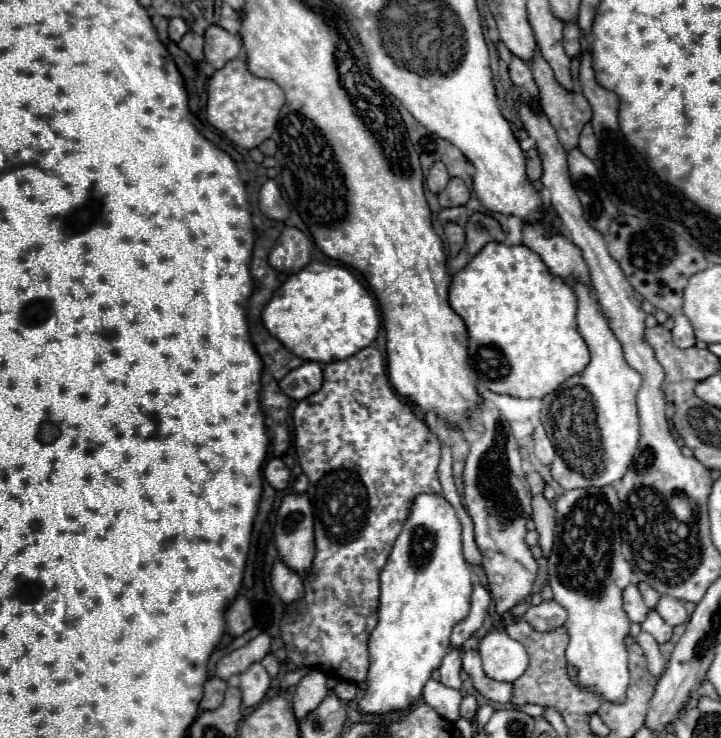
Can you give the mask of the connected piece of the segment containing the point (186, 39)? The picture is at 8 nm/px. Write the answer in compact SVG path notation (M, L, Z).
M187 31L179 41L179 47L191 55L195 61L203 61L203 35Z

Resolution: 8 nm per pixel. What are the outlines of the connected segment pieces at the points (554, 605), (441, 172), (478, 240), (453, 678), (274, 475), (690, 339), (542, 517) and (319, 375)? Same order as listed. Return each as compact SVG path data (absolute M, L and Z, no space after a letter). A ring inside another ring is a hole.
M541 601L539 605L531 605L523 619L535 629L535 631L555 631L561 627L567 619L567 611L557 601Z
M437 161L431 169L429 169L429 175L427 175L427 187L431 193L439 193L445 189L449 181L449 173L445 169L445 163L443 161Z
M473 213L467 221L465 233L467 233L465 249L469 255L477 255L477 251L481 251L481 247L489 241L505 241L501 225L487 213Z
M451 647L447 651L447 655L443 657L443 663L439 667L439 673L441 673L441 683L445 683L447 687L461 689L461 685L463 685L461 679L459 679L461 655L463 655L463 649L461 647Z
M273 457L273 459L265 465L263 475L265 475L267 483L269 483L273 489L277 489L277 491L285 489L285 487L289 485L289 477L291 477L289 469L285 467L285 463L283 463L279 457Z
M675 315L675 327L671 333L673 333L673 343L681 349L693 347L697 343L693 335L693 327L685 315Z
M543 493L533 495L533 521L539 533L539 545L543 549L543 555L549 557L549 551L553 547L553 531L555 531L555 509L553 503L545 499Z
M307 361L301 367L289 371L285 379L281 379L281 389L295 401L301 401L313 391L319 391L323 383L323 369L315 361Z

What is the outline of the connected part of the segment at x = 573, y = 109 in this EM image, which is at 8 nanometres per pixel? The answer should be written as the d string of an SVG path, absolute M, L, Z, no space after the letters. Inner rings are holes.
M539 51L535 53L535 57L533 57L533 61L531 61L531 71L533 71L533 79L535 79L537 87L539 87L543 113L547 115L547 119L551 121L551 125L555 127L555 131L557 131L557 135L559 135L563 147L565 147L565 151L575 149L577 143L579 143L579 133L581 133L583 125L589 123L589 121L591 121L591 115L593 115L593 113L591 113L591 107L589 107L589 101L587 101L581 93L569 93L569 91L565 91L565 89L555 81L549 63L539 55Z

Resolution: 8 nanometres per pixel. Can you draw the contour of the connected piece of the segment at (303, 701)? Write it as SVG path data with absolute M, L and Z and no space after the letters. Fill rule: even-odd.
M303 677L301 683L297 685L297 691L293 697L293 707L295 707L297 719L301 719L301 715L307 715L309 711L313 711L313 707L317 707L321 703L321 699L325 699L325 695L329 693L327 681L323 681L323 679L325 677Z

